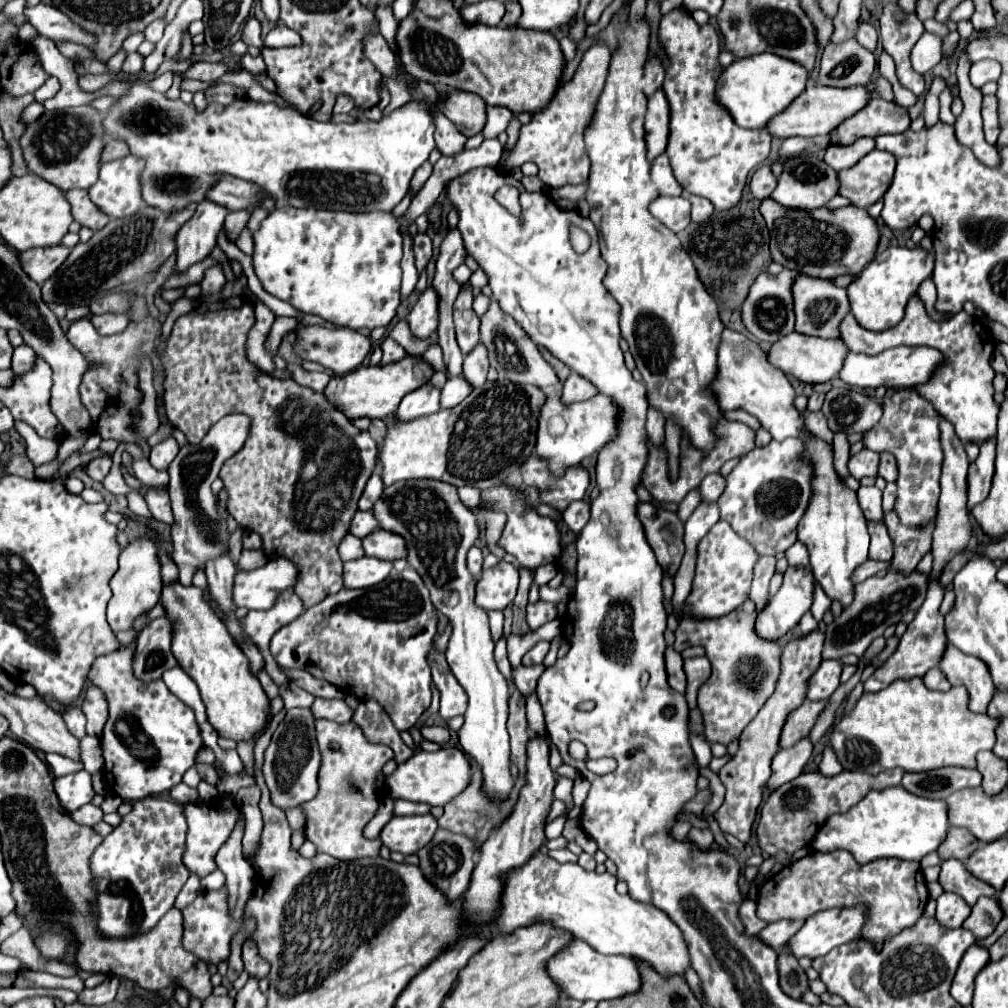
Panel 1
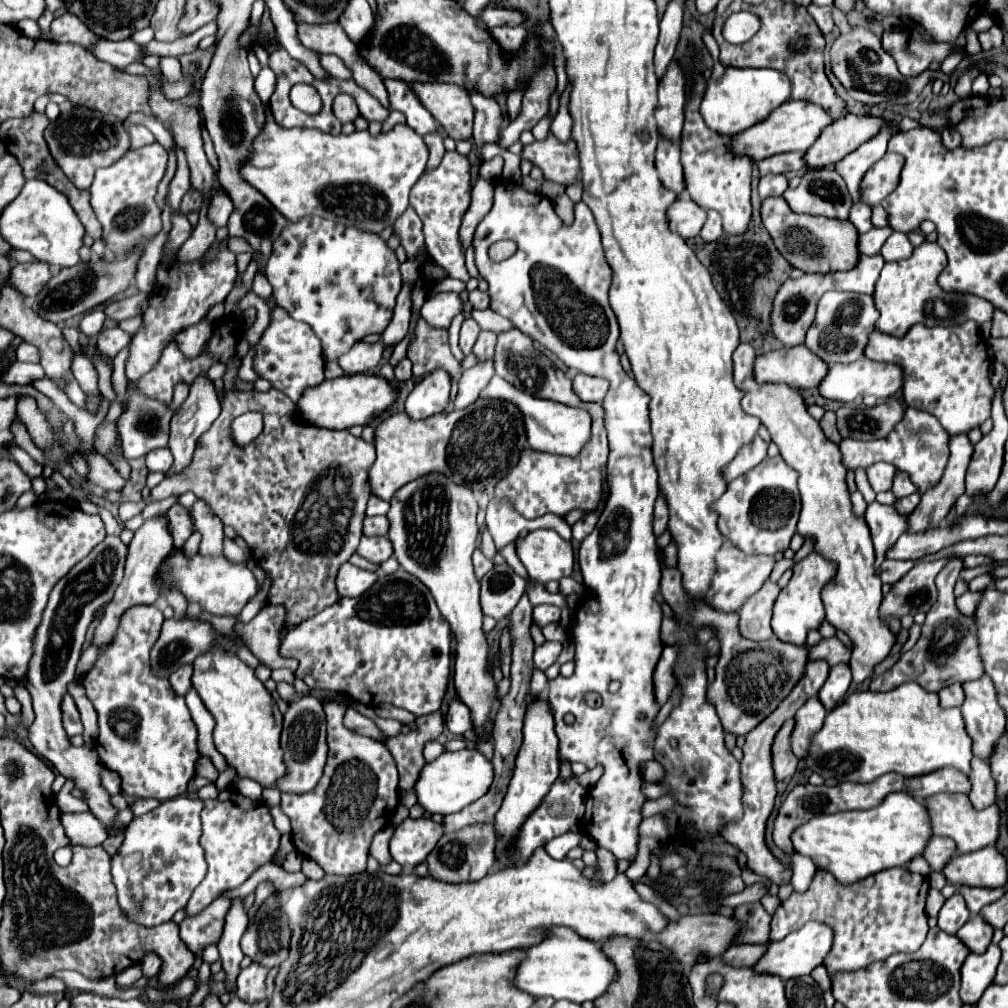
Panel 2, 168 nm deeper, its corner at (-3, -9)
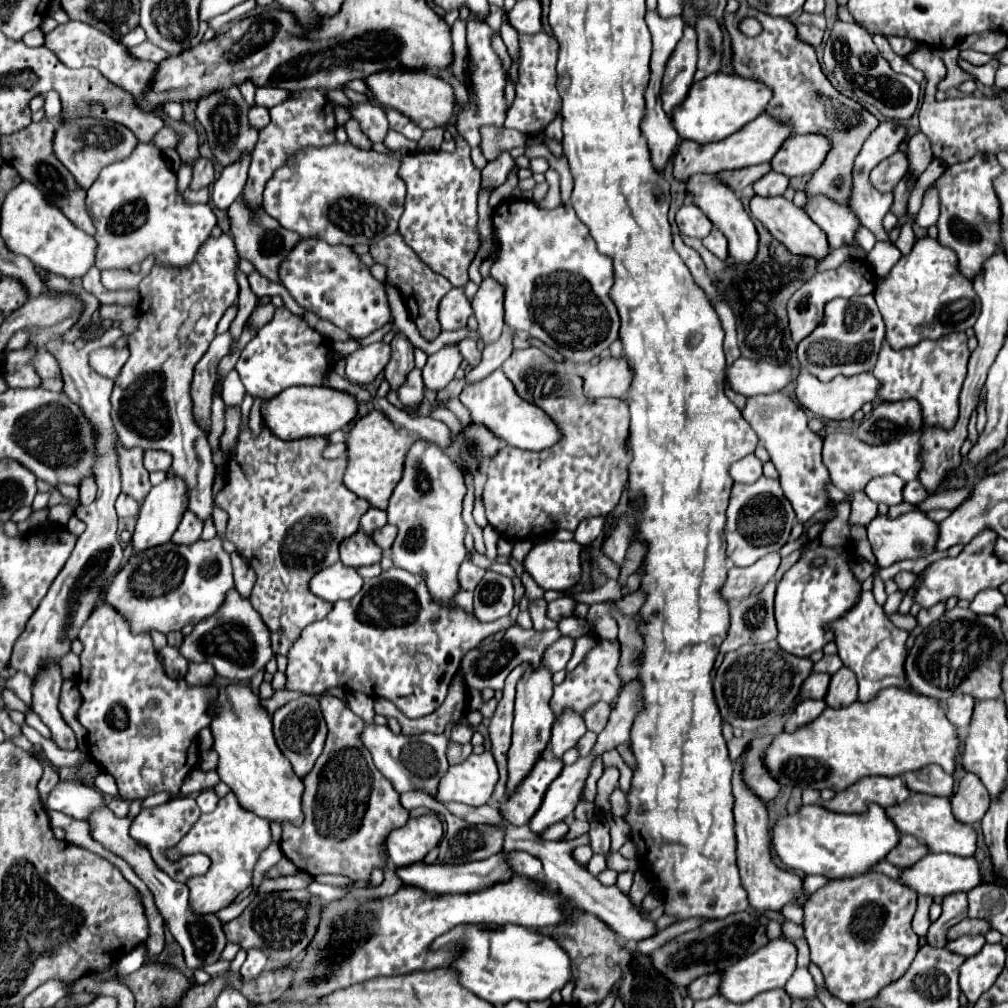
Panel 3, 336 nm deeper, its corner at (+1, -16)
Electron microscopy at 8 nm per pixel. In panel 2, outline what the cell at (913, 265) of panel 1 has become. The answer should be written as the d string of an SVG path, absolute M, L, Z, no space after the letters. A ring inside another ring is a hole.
M928 241L916 247L912 257L886 263L872 295L874 305L880 313L876 329L894 337L904 337L904 333L916 323L922 323L926 327L952 327L964 323L966 319L974 319L978 325L992 321L994 309L992 305L988 305L988 301L980 301L980 297L956 297L956 293L944 293L940 289L936 279L944 267L946 253L936 243Z

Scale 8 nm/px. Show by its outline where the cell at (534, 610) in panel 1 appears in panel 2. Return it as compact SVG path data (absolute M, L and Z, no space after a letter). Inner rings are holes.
M538 605L534 607L534 623L538 627L546 627L550 623L560 623L560 609L554 605Z

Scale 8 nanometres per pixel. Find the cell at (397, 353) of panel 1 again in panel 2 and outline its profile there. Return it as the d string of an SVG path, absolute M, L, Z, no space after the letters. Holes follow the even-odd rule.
M404 357L396 367L394 367L394 375L396 375L396 381L406 381L412 377L412 363L408 361L408 357Z

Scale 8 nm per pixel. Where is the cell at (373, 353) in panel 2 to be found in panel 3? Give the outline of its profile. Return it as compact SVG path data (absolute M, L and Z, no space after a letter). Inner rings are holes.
M376 342L364 348L358 348L346 358L346 378L354 384L370 384L390 360L390 344Z

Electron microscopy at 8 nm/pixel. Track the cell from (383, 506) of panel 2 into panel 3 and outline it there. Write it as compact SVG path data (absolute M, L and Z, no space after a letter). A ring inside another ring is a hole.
M370 508L364 516L362 516L362 520L360 520L360 526L362 526L362 530L370 536L374 530L378 530L378 528L382 528L386 524L386 512L384 510L378 510L378 508Z

